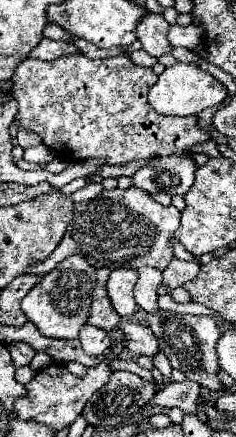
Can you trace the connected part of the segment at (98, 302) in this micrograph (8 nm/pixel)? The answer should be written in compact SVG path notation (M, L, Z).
M106 267L98 269L98 275L96 275L98 281L96 281L96 289L94 289L94 301L92 301L92 311L90 311L90 319L88 319L90 325L100 327L104 331L112 331L120 323L120 315L110 305L110 299L108 299L108 293L106 293L108 275L110 275L110 269L106 269Z

